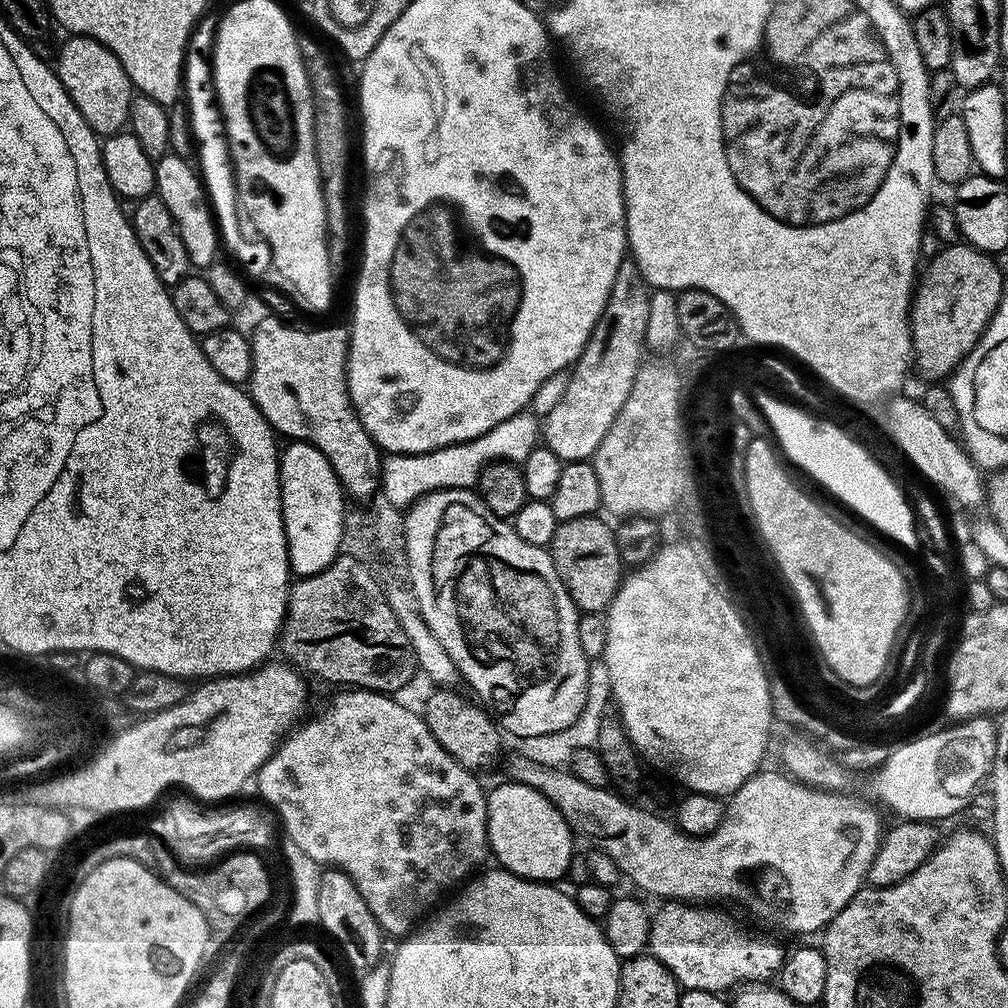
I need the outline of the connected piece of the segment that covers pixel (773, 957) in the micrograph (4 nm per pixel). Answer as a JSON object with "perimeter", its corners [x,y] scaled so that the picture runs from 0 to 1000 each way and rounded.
{"perimeter":[[[659,895],[654,898],[656,901],[650,902],[647,909],[647,918],[645,919],[645,927],[643,928],[642,943],[652,952],[657,954],[657,958],[661,958],[661,962],[665,962],[665,966],[671,971],[671,975],[675,977],[676,981],[686,982],[691,980],[697,984],[709,984],[711,986],[718,986],[721,980],[729,981],[731,978],[737,977],[739,974],[762,974],[771,967],[774,962],[776,953],[776,943],[766,933],[761,933],[758,929],[749,929],[746,925],[741,925],[736,918],[730,913],[725,913],[718,905],[713,905],[713,900],[710,899],[695,899],[692,897],[684,897],[682,895]]]}

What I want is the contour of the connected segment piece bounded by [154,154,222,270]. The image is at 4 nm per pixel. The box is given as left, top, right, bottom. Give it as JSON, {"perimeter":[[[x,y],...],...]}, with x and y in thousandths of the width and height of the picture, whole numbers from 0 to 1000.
{"perimeter":[[[174,153],[165,154],[154,160],[154,193],[159,194],[161,200],[165,200],[165,208],[169,208],[177,224],[177,232],[181,232],[181,241],[185,243],[188,263],[194,268],[205,268],[210,262],[215,261],[214,249],[220,246],[220,238],[216,233],[216,222],[208,205],[203,184],[194,176],[193,169],[187,162],[184,156]]]}

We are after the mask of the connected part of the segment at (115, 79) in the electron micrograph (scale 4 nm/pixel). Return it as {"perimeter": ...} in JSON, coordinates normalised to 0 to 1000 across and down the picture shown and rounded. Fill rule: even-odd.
{"perimeter":[[[71,36],[57,51],[57,62],[57,75],[91,131],[96,136],[106,137],[122,130],[126,124],[133,88],[116,56],[87,36]]]}

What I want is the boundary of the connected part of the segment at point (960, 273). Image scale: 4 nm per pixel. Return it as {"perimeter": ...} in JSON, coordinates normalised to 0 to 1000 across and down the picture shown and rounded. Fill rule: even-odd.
{"perimeter":[[[953,240],[934,245],[921,260],[921,267],[918,270],[916,267],[915,277],[905,296],[903,316],[907,365],[908,368],[913,368],[921,379],[933,379],[943,374],[949,363],[960,354],[962,347],[966,347],[966,343],[972,338],[972,332],[986,315],[992,297],[998,293],[996,270],[988,263],[988,258],[987,253],[971,250],[964,242]]]}

